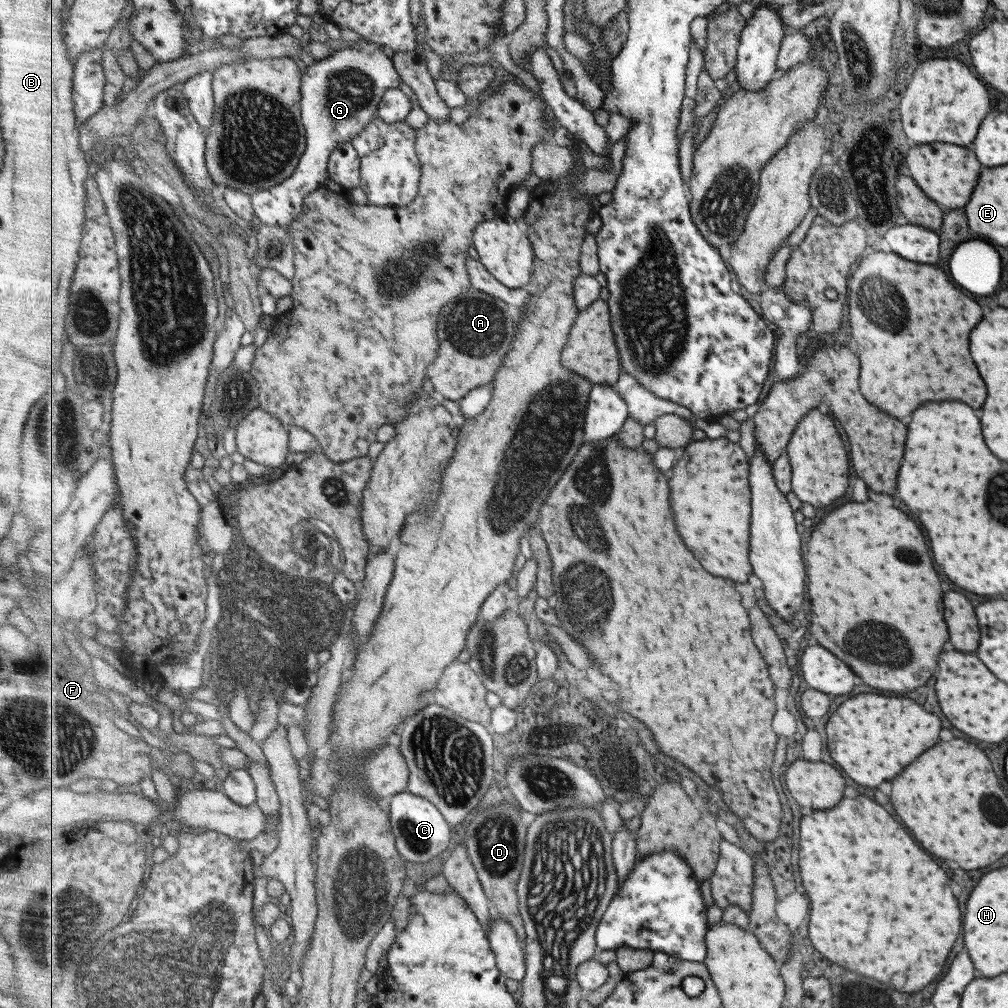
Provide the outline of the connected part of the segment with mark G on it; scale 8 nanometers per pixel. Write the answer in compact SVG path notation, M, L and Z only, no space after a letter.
M367 39L353 44L342 44L341 47L333 46L333 52L323 59L316 62L307 60L303 63L300 103L308 138L306 151L292 177L273 189L263 190L252 195L252 206L262 223L270 226L290 227L297 221L300 214L304 212L305 199L330 179L328 167L332 154L340 148L341 144L351 142L352 138L368 128L375 119L373 116L375 116L375 112L378 112L381 101L384 100L384 94L392 88L399 88L402 81L402 76L397 70L394 60L383 52L382 45L371 43Z

